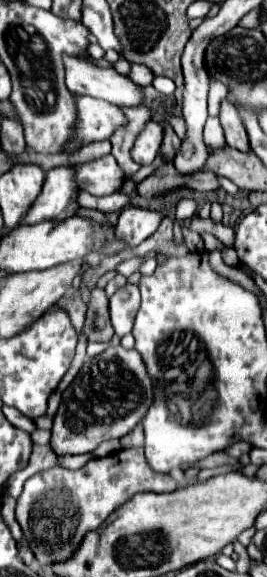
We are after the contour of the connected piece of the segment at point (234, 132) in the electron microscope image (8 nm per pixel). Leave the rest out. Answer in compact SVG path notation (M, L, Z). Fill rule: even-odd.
M222 99L222 103L220 103L220 115L218 117L220 117L222 129L224 129L224 135L226 135L226 143L230 147L238 149L238 151L250 151L244 123L242 123L236 107L228 99Z

